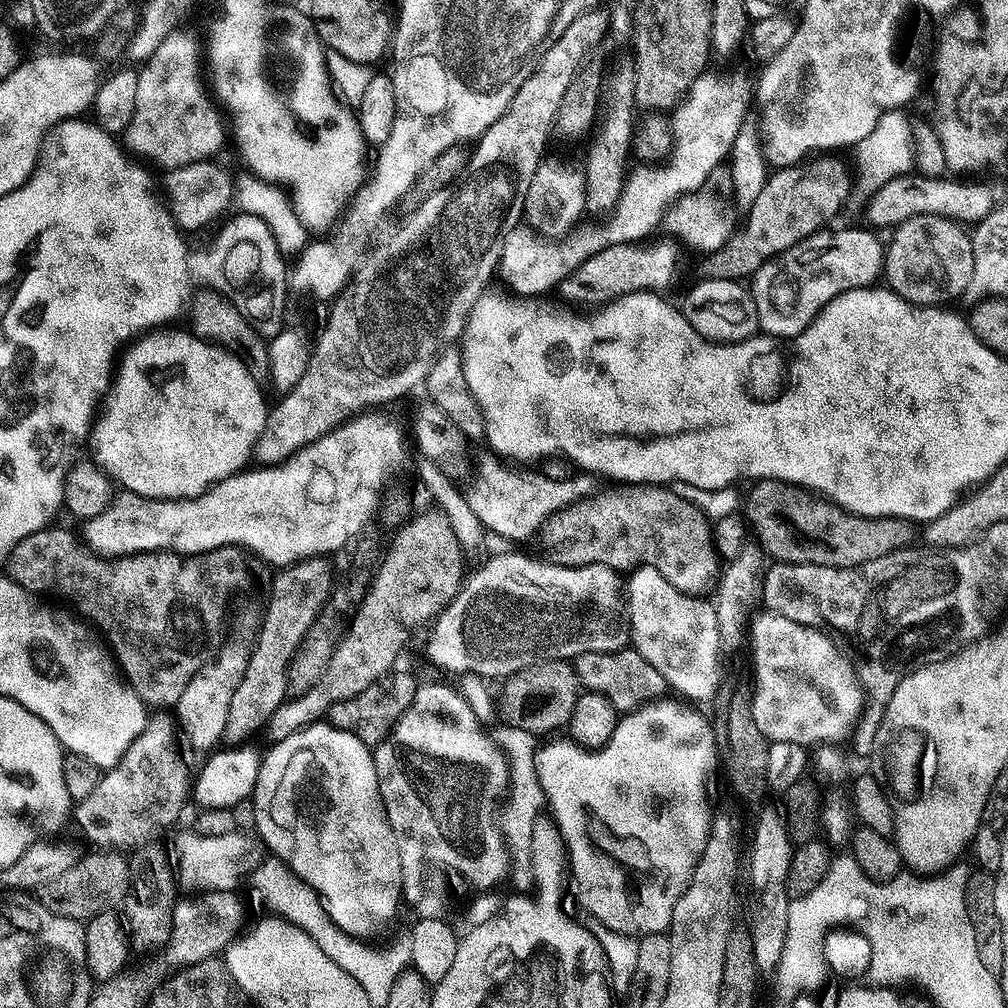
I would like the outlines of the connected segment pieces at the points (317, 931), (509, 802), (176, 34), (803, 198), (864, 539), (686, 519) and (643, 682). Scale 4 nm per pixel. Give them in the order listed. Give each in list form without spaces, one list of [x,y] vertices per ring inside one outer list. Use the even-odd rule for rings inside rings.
[[[271,863],[258,865],[256,873],[252,876],[253,886],[260,888],[261,898],[272,907],[269,909],[281,920],[288,920],[306,934],[310,934],[310,938],[314,938],[314,942],[322,950],[322,954],[326,954],[326,958],[338,958],[338,962],[342,962],[342,966],[346,966],[346,970],[348,968],[352,970],[352,976],[358,974],[356,981],[364,988],[370,988],[368,997],[374,998],[374,1006],[380,1000],[386,1000],[384,992],[386,992],[386,988],[391,988],[390,980],[396,980],[390,978],[390,974],[405,971],[411,961],[410,940],[402,938],[402,940],[394,941],[388,948],[388,956],[380,952],[371,952],[370,949],[362,945],[365,943],[356,941],[353,937],[348,937],[344,932],[341,932],[340,928],[326,914],[320,904],[320,899],[310,886],[306,886],[284,864]]]
[[[501,724],[492,732],[492,737],[496,744],[508,757],[510,765],[510,790],[506,800],[506,807],[501,811],[500,821],[507,842],[510,863],[510,882],[520,891],[526,891],[535,883],[533,874],[532,851],[530,850],[533,842],[533,824],[537,817],[541,815],[545,805],[544,791],[538,782],[536,774],[536,738],[528,731],[515,728],[513,725]],[[508,808],[508,809],[507,809]]]
[[[184,26],[173,29],[166,34],[154,50],[154,54],[143,61],[137,71],[138,95],[134,106],[134,118],[126,129],[126,137],[140,152],[154,156],[164,168],[175,170],[195,160],[206,160],[215,157],[216,151],[224,144],[224,116],[216,109],[204,80],[200,77],[200,40]]]
[[[816,154],[801,160],[799,164],[789,164],[786,168],[775,169],[762,186],[762,190],[758,190],[758,198],[754,198],[754,202],[747,205],[748,217],[745,220],[743,217],[742,223],[731,238],[718,251],[707,255],[707,275],[714,280],[743,281],[752,277],[763,264],[774,259],[779,252],[784,252],[790,246],[802,242],[807,236],[813,236],[825,226],[831,225],[831,220],[839,214],[840,207],[847,202],[848,195],[852,192],[852,176],[848,173],[847,166],[836,156],[839,155]]]
[[[758,480],[751,485],[752,493],[748,501],[743,501],[742,512],[750,525],[750,532],[756,535],[755,543],[765,557],[782,564],[813,564],[814,566],[834,566],[835,568],[860,568],[867,560],[876,562],[882,556],[893,553],[900,545],[901,521],[884,517],[871,520],[868,516],[855,516],[845,512],[831,501],[817,498],[813,493],[797,488],[793,484],[783,484],[781,480]]]
[[[625,484],[614,486],[610,492],[598,490],[586,499],[580,500],[576,504],[570,505],[569,508],[563,508],[561,512],[548,520],[546,525],[546,533],[548,532],[548,552],[549,557],[553,558],[555,563],[564,564],[567,568],[577,568],[578,566],[586,566],[587,564],[604,564],[607,568],[613,570],[630,570],[635,566],[643,566],[658,570],[658,574],[662,574],[662,578],[666,578],[666,582],[673,584],[678,591],[689,594],[704,594],[704,591],[712,584],[712,575],[716,572],[716,564],[718,565],[718,557],[712,546],[712,530],[709,521],[703,512],[698,511],[693,504],[686,502],[671,487],[661,486],[658,484]]]
[[[631,646],[616,652],[587,652],[575,657],[574,665],[581,685],[587,691],[602,694],[620,714],[636,712],[646,704],[659,701],[669,691],[666,678]]]

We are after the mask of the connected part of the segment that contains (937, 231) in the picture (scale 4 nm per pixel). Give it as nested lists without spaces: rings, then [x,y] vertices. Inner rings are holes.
[[[911,216],[901,224],[891,229],[892,237],[886,240],[884,250],[883,279],[887,287],[897,292],[902,298],[906,298],[912,304],[947,305],[948,300],[956,300],[972,286],[974,274],[974,250],[972,249],[972,237],[966,231],[965,225],[947,220],[944,216]]]

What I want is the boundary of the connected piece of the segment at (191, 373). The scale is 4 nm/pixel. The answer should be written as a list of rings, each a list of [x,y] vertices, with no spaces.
[[[165,326],[159,330],[145,332],[143,336],[132,341],[123,349],[114,372],[114,379],[108,395],[99,409],[90,433],[91,455],[100,469],[115,481],[123,491],[133,492],[151,500],[192,500],[202,495],[208,488],[213,488],[219,480],[225,480],[235,472],[243,472],[253,459],[256,443],[266,426],[266,418],[270,407],[260,393],[261,383],[250,374],[248,367],[238,359],[235,351],[222,348],[219,344],[203,340],[191,331],[179,332],[176,326]]]

